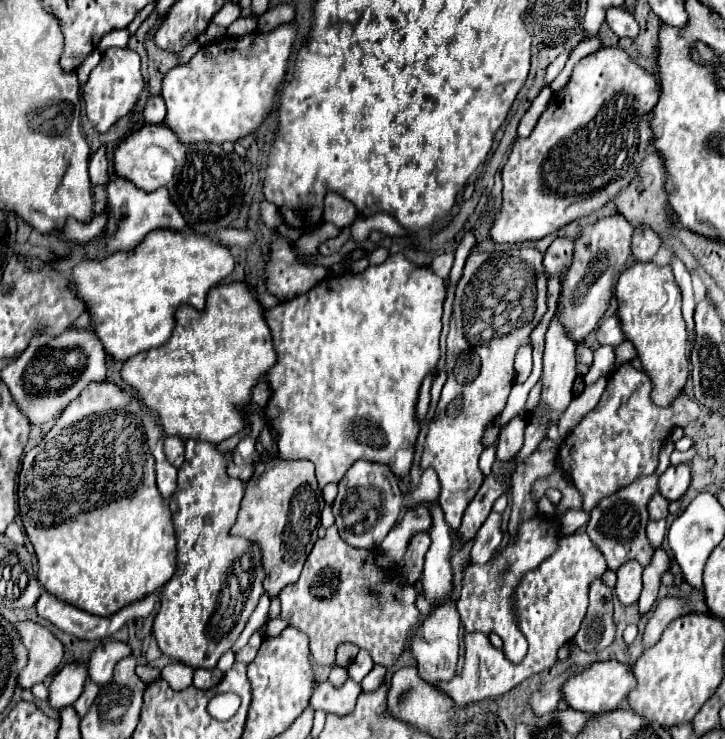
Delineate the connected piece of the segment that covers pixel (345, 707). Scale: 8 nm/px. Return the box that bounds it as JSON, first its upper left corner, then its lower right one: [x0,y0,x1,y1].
[310,680,362,714]

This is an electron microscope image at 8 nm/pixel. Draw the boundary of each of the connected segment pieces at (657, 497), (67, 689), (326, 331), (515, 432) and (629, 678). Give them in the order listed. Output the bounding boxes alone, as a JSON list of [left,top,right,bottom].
[[648,494,668,520],[48,662,88,710],[264,254,446,488],[496,416,526,460],[562,660,636,714]]

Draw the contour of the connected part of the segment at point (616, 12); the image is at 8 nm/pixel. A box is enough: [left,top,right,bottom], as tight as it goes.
[606,8,638,38]

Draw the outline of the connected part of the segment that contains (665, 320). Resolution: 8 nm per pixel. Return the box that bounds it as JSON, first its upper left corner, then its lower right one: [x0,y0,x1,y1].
[616,262,690,408]

